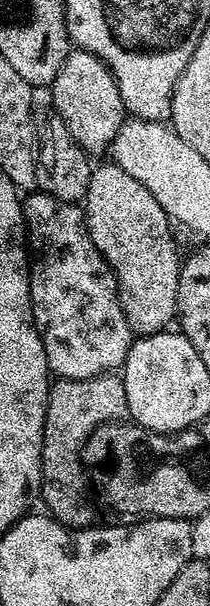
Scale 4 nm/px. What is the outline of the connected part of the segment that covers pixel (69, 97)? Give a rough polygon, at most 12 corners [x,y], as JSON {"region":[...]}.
{"region":[[72,50],[49,85],[86,153],[105,153],[128,113],[118,80]]}

